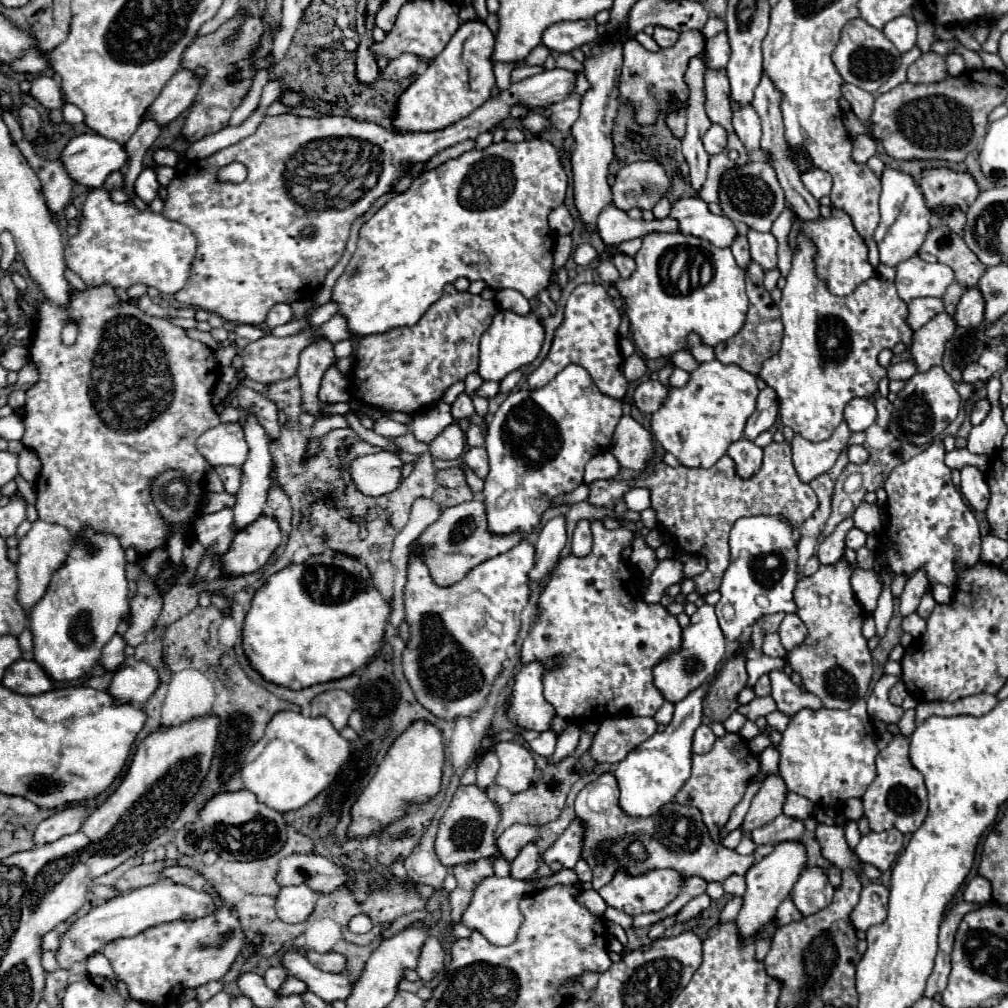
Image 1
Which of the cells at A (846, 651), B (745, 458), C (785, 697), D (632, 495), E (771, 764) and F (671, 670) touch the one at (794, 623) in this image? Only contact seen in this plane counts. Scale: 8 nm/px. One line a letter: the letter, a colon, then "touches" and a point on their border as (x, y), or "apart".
A: touches (804, 637)
B: apart
C: apart
D: apart
E: apart
F: apart

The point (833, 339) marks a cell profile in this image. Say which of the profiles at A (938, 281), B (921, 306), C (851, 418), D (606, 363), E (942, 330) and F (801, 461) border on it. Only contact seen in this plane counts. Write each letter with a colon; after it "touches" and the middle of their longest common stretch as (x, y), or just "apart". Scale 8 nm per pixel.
A: touches (898, 293)
B: touches (906, 317)
C: touches (850, 401)
D: apart
E: touches (911, 337)
F: touches (819, 440)

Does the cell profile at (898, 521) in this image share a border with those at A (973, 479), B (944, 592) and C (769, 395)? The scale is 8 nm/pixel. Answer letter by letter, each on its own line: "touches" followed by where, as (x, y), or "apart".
A: touches (965, 500)
B: touches (942, 584)
C: apart

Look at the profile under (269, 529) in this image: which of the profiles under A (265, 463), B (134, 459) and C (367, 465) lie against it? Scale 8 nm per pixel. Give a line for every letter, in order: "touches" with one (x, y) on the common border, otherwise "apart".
A: touches (250, 523)
B: apart
C: apart

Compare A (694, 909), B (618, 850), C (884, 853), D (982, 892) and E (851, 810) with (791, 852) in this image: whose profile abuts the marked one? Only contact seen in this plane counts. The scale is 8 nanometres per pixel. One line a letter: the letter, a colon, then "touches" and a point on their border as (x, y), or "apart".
A: apart
B: touches (751, 866)
C: apart
D: apart
E: apart

